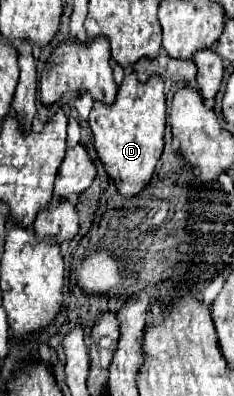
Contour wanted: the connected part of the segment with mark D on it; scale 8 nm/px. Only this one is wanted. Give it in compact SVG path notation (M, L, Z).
M135 72L127 74L119 92L117 100L111 106L105 106L103 102L95 102L89 114L89 126L93 132L93 144L97 150L99 160L103 162L103 168L107 176L115 182L119 196L133 198L137 196L153 178L155 166L163 152L163 132L165 132L165 94L163 94L163 80L149 78L147 84L141 84L135 78Z

